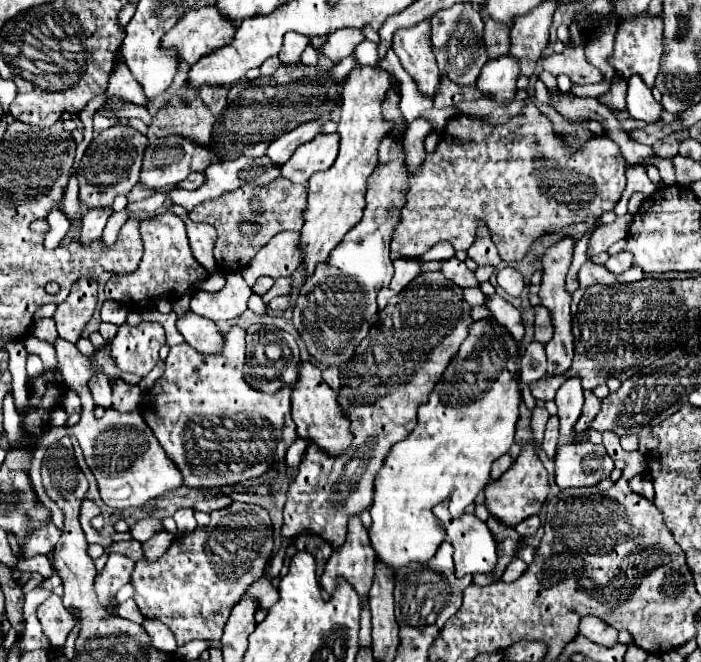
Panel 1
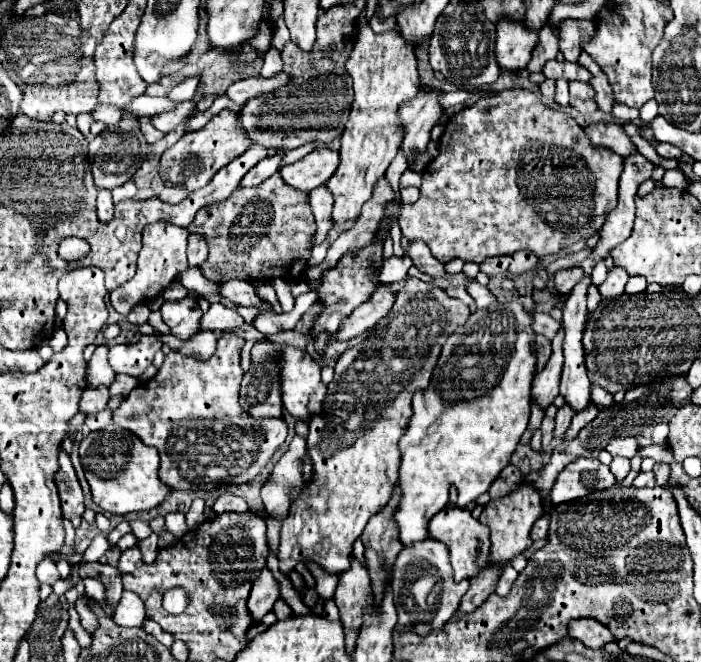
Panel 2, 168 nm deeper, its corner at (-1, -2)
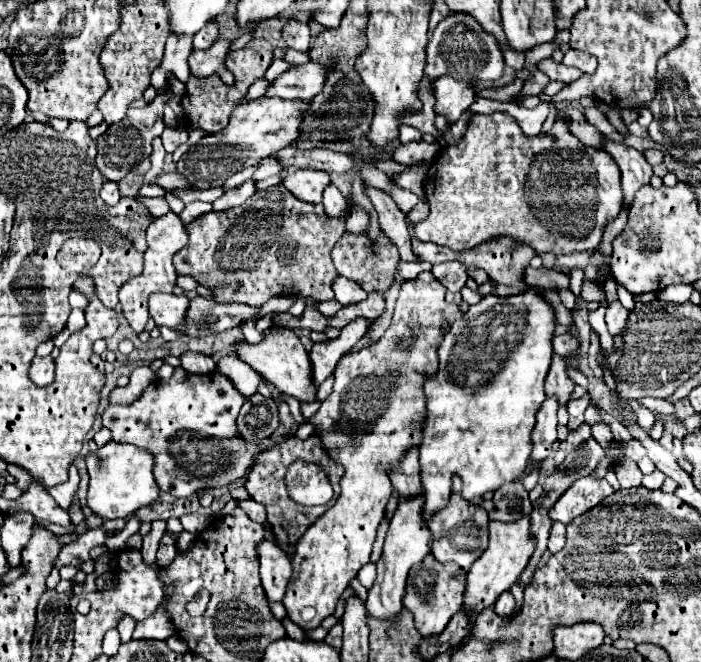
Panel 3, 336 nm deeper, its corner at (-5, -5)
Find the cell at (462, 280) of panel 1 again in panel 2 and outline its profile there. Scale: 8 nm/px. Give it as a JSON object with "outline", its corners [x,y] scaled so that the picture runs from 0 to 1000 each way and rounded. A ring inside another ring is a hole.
{"outline":[[[573,361],[573,373],[576,373],[576,385],[582,385],[588,391],[588,397],[608,415],[613,418],[633,418],[639,415],[633,406],[633,397],[628,397],[611,376],[611,370],[605,370],[602,364],[593,364],[588,370],[579,367],[579,361]]]}

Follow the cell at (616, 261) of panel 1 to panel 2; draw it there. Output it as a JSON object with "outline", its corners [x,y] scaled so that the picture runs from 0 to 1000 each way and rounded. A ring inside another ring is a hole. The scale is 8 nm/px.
{"outline":[[[876,400],[876,403],[867,409],[864,424],[862,424],[853,437],[856,437],[859,449],[870,452],[870,449],[879,449],[879,446],[890,443],[890,431],[893,431],[893,424],[896,424],[896,412],[890,412],[887,406],[879,406],[879,400]]]}

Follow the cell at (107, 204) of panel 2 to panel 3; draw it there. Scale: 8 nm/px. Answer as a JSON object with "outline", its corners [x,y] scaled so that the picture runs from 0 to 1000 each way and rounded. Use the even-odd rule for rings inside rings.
{"outline":[[[151,272],[151,275],[146,278],[143,296],[146,296],[146,302],[148,302],[151,308],[157,308],[157,311],[165,311],[165,308],[168,308],[168,302],[171,302],[168,278],[165,278],[165,275],[157,275],[157,272]]]}

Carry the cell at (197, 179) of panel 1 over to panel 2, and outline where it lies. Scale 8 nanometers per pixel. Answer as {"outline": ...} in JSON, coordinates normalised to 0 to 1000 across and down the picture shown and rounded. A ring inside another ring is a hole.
{"outline":[[[240,279],[225,298],[231,301],[231,304],[237,304],[237,307],[254,307],[257,301],[262,301],[268,295],[268,289],[262,285],[262,282],[248,282],[248,279]]]}

